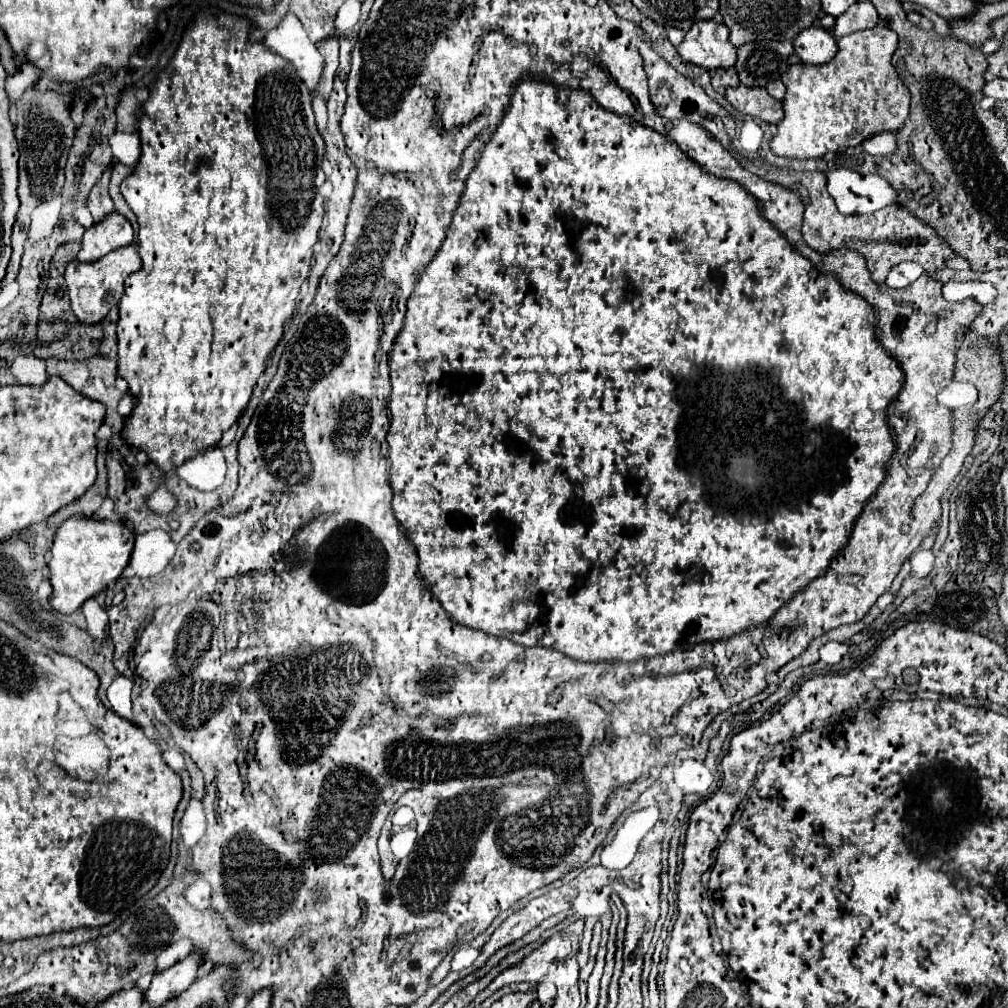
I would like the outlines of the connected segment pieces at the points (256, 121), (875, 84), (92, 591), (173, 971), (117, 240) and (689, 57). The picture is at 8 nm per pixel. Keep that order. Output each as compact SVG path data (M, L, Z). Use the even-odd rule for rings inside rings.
M200 11L195 15L195 19L187 25L183 33L183 39L169 63L169 69L165 73L159 73L157 81L149 89L149 99L141 105L141 157L133 173L121 183L121 193L139 221L139 255L143 259L143 267L127 277L125 293L119 303L119 375L125 377L125 381L129 383L129 391L139 399L127 419L123 437L133 447L147 451L149 461L157 463L163 473L171 473L185 459L193 457L201 449L217 445L221 441L223 431L227 431L237 421L239 413L247 407L251 399L251 389L265 371L265 359L279 343L283 335L283 323L287 317L293 315L295 299L299 297L303 281L309 277L313 245L317 243L317 233L325 215L325 197L319 191L327 179L325 171L321 171L325 159L325 141L315 125L311 91L297 75L293 63L289 63L277 53L271 53L265 47L263 39L251 41L253 29L255 27L247 17L231 15L225 11ZM201 163L207 163L207 169L199 169Z
M881 23L873 29L857 31L841 37L837 55L825 65L791 65L789 73L781 77L787 87L787 95L783 99L785 117L777 123L779 133L771 141L771 151L779 157L797 157L811 159L823 157L825 153L839 153L851 147L861 145L867 137L873 137L881 131L901 129L909 117L911 93L901 83L891 57L897 49L897 35L891 29L885 29Z
M87 515L69 517L55 535L51 547L51 605L65 615L79 609L89 597L105 591L107 585L117 581L127 567L135 545L135 533L123 521L99 521Z
M189 953L185 959L177 961L173 967L159 971L153 975L153 981L145 993L145 999L151 1007L163 1005L165 1001L177 997L179 993L183 993L197 975L199 965L203 963L203 955L201 953Z
M117 211L109 213L103 221L95 223L85 231L81 241L81 251L77 253L79 261L97 261L103 255L115 251L117 247L131 245L133 227L131 223Z
M699 21L689 29L677 51L687 63L699 65L707 71L729 69L735 65L737 53L727 37L729 29L723 23Z

